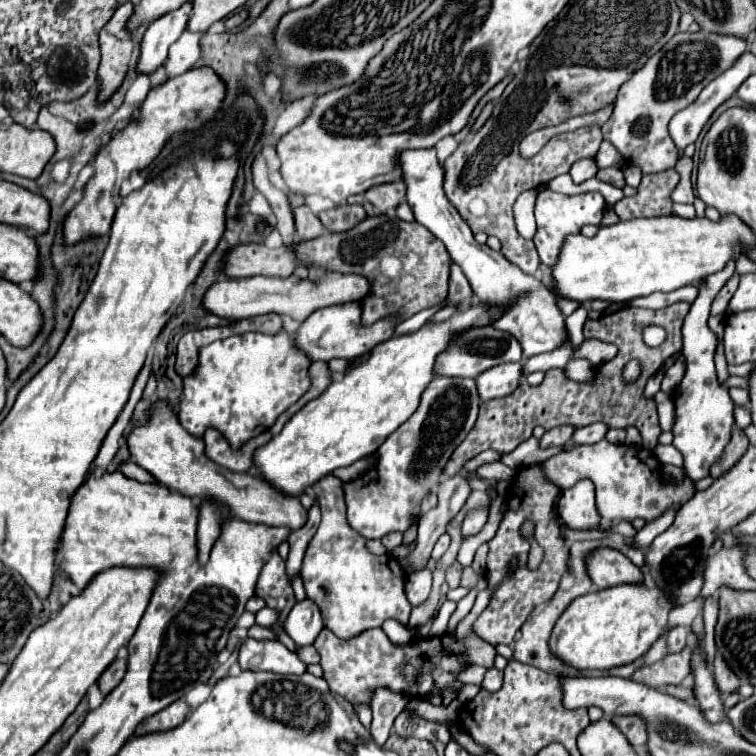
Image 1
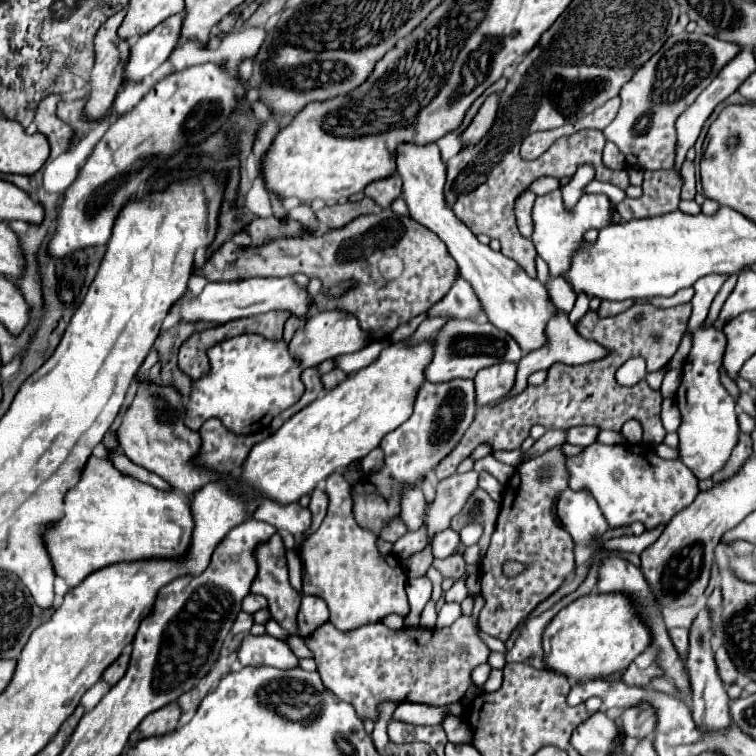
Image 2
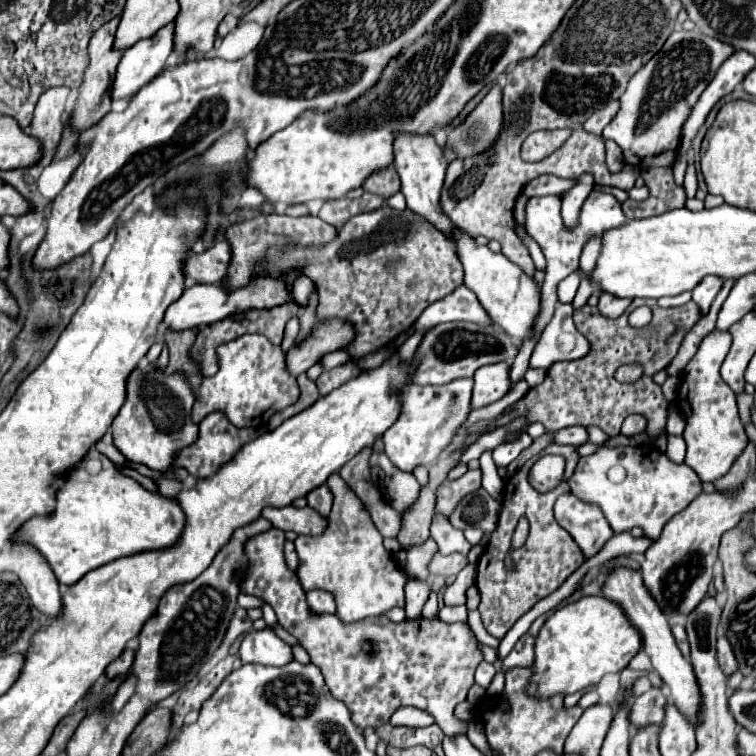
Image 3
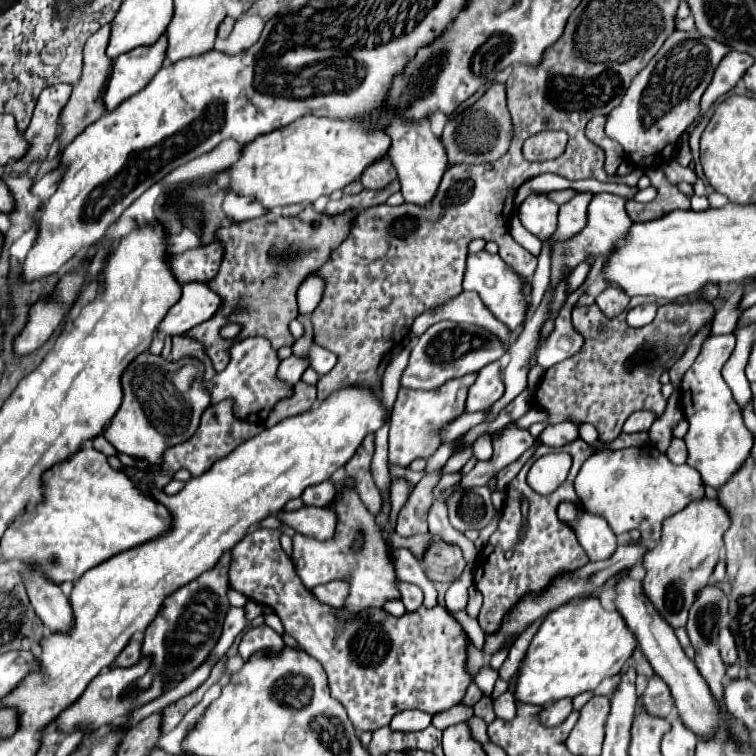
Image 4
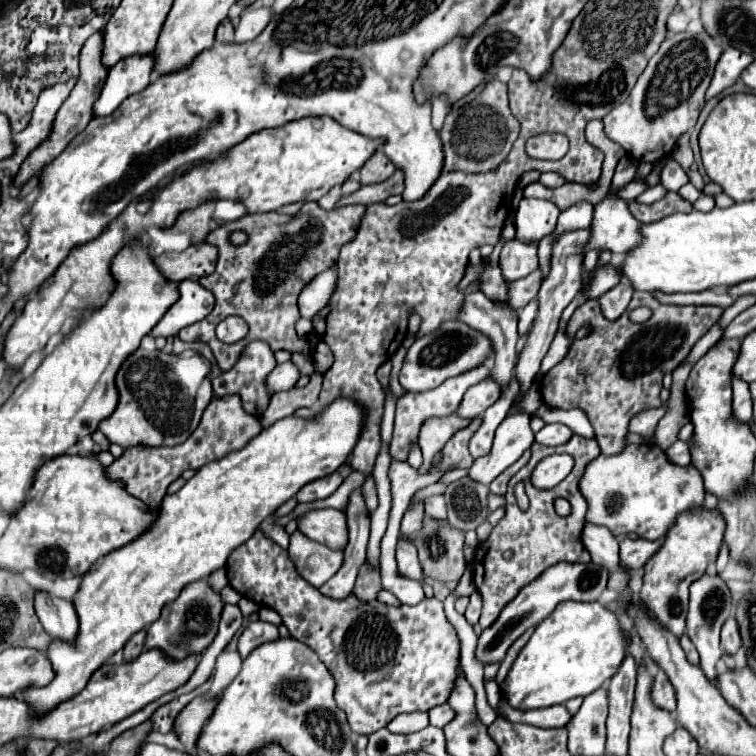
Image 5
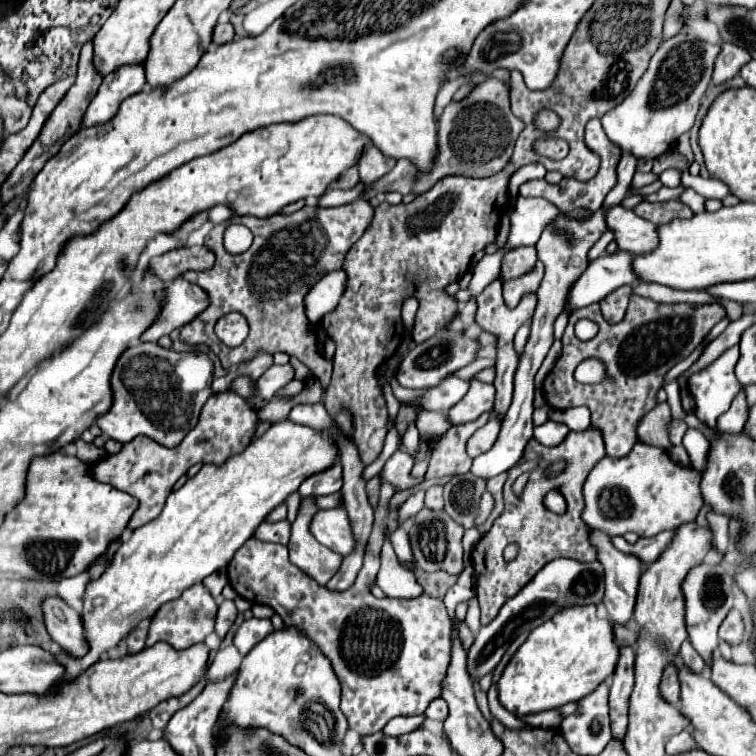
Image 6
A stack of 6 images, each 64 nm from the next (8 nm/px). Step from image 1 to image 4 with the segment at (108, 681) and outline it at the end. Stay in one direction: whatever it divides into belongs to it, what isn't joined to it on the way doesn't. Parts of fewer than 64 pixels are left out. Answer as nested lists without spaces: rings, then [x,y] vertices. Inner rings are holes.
[[[130,640],[130,644],[118,654],[116,664],[118,666],[132,666],[140,660],[140,656],[142,656],[142,644],[138,640]]]

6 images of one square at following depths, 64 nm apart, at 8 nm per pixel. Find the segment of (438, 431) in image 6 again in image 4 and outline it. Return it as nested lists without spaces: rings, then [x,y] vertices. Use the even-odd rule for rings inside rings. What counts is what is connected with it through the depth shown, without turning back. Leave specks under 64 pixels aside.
[[[486,412],[462,414],[462,416],[458,416],[458,420],[454,420],[454,422],[446,424],[446,428],[442,428],[442,434],[440,434],[440,438],[442,438],[442,444],[446,444],[446,442],[452,442],[452,440],[456,440],[458,436],[466,434],[470,428],[474,428],[476,424],[480,424],[480,422],[482,422],[484,414],[486,414]]]

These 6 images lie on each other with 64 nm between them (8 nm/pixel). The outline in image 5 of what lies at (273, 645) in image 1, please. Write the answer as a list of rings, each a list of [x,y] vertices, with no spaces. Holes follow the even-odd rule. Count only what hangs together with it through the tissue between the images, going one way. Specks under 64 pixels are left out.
[[[254,620],[250,622],[244,632],[238,638],[238,652],[242,658],[246,658],[256,646],[276,640],[278,638],[278,628],[270,622],[262,622],[262,620]]]

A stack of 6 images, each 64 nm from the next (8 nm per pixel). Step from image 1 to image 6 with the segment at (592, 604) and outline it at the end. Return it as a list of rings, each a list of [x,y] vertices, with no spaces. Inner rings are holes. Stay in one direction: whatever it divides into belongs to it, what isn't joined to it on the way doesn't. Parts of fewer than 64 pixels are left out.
[[[574,606],[558,612],[546,624],[530,632],[526,642],[510,658],[496,684],[500,704],[518,716],[530,716],[576,702],[594,692],[614,672],[618,646],[614,644],[610,620],[596,616],[596,606]]]

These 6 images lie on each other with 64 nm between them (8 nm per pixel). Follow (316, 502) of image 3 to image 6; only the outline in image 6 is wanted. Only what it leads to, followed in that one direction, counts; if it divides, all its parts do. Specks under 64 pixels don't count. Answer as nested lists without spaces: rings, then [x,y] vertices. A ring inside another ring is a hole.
[[[336,462],[334,466],[326,468],[326,472],[320,472],[320,474],[314,474],[314,476],[308,476],[298,492],[302,498],[306,496],[326,496],[326,494],[334,494],[342,488],[342,466]]]

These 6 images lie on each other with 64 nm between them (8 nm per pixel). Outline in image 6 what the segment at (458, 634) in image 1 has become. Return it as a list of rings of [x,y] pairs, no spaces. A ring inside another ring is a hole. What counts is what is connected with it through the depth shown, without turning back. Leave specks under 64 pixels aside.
[[[382,482],[380,504],[368,542],[364,566],[356,582],[346,592],[330,592],[308,574],[302,574],[290,560],[282,544],[248,540],[240,546],[228,564],[228,580],[238,596],[274,608],[284,624],[302,628],[320,650],[332,660],[334,672],[342,684],[340,710],[348,718],[350,730],[374,734],[394,716],[424,712],[430,700],[440,696],[440,682],[450,662],[452,622],[442,600],[428,594],[416,598],[374,598],[370,584],[380,568],[380,548],[384,542],[382,526],[386,524],[386,504],[394,488]]]

